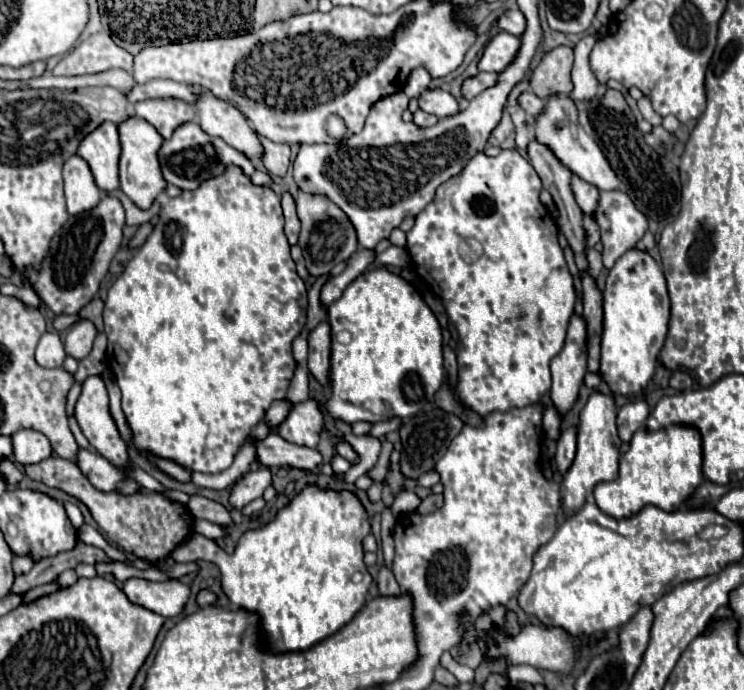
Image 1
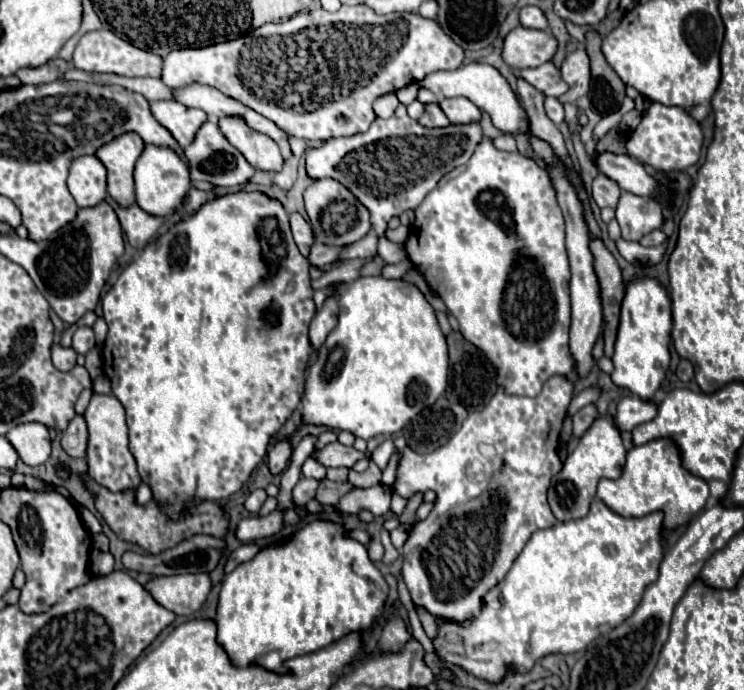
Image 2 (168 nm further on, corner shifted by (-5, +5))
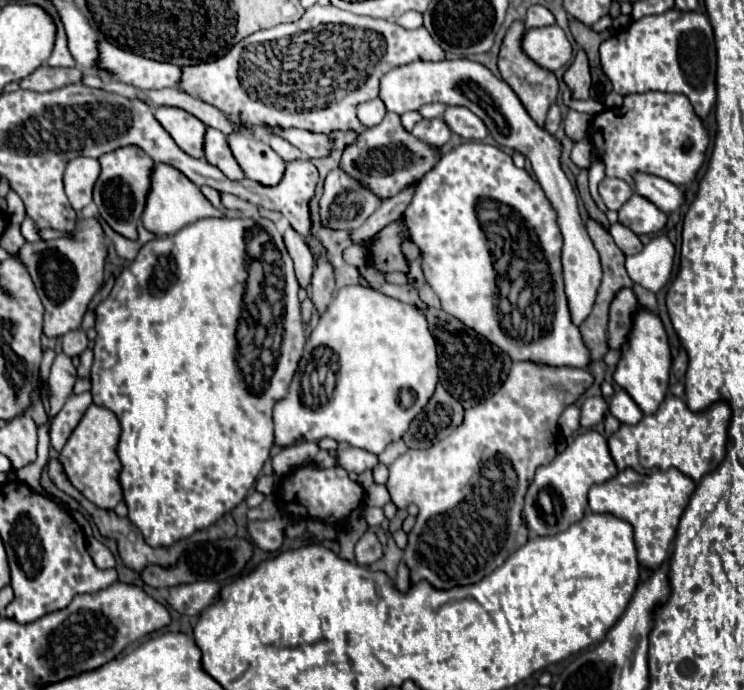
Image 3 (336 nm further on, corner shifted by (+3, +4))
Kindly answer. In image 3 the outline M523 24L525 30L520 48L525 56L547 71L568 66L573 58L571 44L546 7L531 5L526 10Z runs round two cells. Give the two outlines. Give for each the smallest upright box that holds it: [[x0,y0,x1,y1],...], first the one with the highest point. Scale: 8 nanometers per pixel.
[[523,5,555,28],[520,24,573,71]]

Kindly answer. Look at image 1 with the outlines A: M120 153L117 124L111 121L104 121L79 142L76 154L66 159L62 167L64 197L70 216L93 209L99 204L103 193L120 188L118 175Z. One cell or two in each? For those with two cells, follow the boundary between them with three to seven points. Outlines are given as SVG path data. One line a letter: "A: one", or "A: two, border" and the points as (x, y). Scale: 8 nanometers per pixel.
A: two, border (76, 154), (86, 162), (94, 182), (103, 192)

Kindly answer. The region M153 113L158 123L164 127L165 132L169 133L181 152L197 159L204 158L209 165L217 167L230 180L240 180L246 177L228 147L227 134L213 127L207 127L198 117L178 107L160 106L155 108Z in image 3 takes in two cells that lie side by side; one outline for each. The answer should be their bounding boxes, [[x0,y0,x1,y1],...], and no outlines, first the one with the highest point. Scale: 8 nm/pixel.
[[153,106,207,159],[204,127,246,179]]

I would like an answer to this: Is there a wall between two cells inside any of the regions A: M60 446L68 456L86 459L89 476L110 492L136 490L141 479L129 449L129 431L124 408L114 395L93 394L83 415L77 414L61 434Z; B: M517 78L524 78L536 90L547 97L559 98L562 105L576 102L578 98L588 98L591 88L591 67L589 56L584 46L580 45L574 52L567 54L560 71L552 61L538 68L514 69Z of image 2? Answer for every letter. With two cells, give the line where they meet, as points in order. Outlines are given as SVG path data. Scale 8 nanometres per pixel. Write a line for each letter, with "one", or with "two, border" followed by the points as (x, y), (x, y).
A: two, border (83, 415), (87, 429), (85, 457)
B: two, border (559, 71), (558, 73), (568, 88), (558, 97)

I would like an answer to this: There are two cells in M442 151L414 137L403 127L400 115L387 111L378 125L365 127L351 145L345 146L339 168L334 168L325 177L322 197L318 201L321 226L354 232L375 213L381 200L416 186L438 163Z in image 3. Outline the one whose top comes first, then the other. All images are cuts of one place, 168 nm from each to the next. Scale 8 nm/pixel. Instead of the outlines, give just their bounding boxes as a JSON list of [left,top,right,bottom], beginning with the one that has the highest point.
[[339,111,442,200],[318,168,381,232]]

